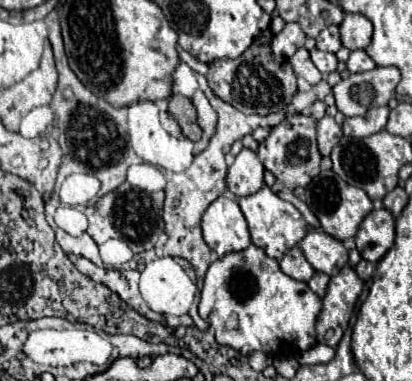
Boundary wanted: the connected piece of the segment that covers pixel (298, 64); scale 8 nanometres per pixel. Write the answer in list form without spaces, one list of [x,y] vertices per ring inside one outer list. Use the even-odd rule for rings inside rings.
[[[299,49],[289,61],[291,61],[295,73],[301,75],[301,77],[305,77],[311,85],[315,85],[315,83],[321,81],[321,73],[319,73],[319,69],[311,63],[307,49]]]

